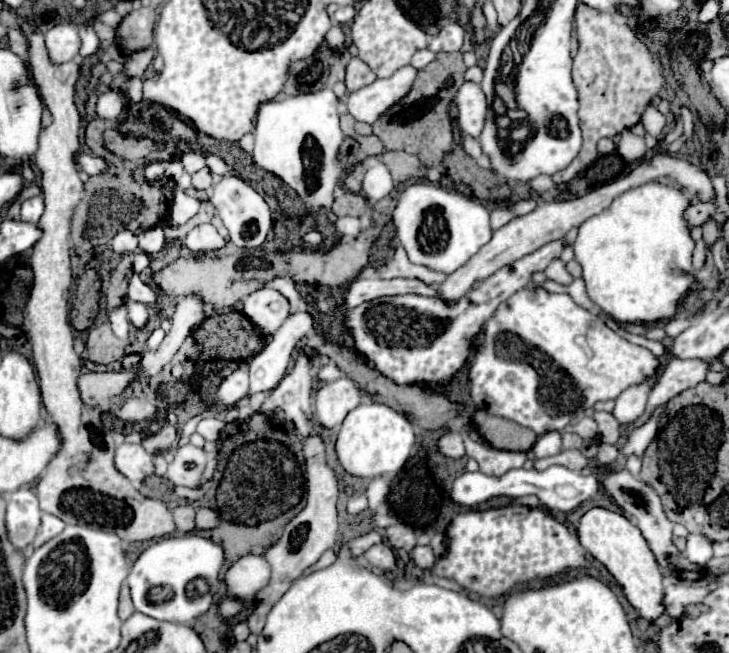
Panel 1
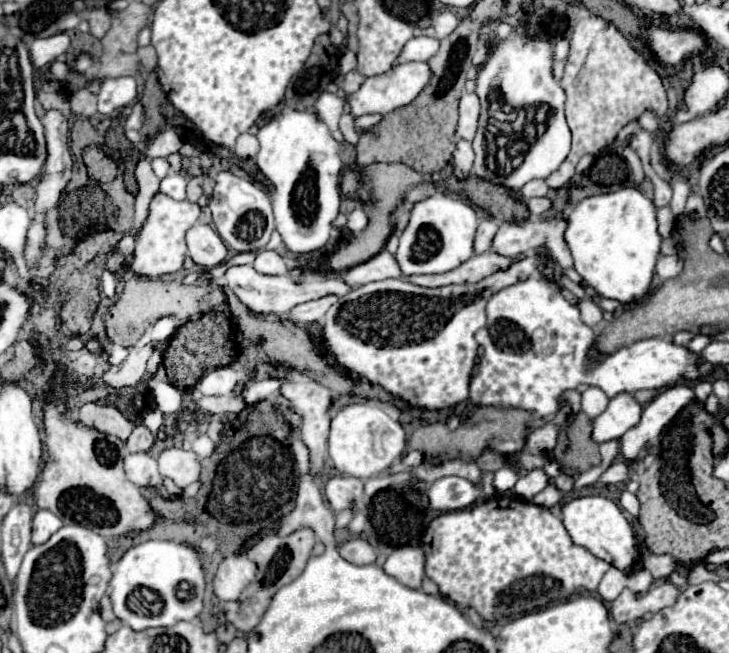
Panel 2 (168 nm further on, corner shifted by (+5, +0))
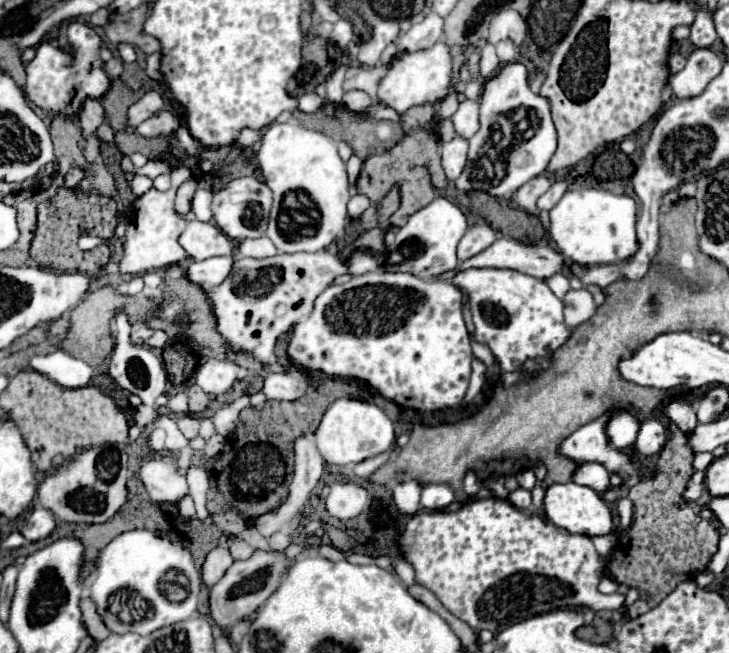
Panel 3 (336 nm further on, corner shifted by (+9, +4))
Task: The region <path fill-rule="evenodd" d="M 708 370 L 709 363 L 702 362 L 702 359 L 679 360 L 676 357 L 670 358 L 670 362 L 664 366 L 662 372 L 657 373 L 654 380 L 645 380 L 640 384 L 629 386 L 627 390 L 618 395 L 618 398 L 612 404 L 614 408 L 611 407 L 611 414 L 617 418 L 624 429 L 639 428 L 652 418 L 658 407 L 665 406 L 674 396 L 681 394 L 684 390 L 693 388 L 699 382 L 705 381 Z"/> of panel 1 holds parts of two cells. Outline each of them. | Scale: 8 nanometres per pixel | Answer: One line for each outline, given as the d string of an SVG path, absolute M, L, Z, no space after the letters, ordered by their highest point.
M670 358L662 372L657 373L657 377L652 380L651 392L643 414L629 424L628 430L643 426L643 423L652 418L658 407L665 406L674 396L705 381L708 370L709 363L702 362L702 359Z
M645 380L640 384L629 386L622 394L618 395L612 404L611 414L617 418L622 428L628 428L629 424L640 417L648 401L651 392L652 380Z

